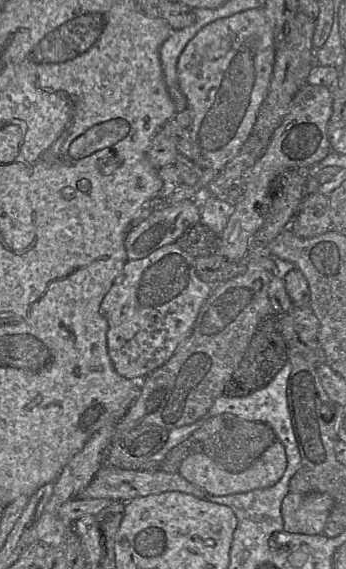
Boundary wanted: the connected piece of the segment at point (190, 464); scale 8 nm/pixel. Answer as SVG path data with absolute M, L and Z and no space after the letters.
M277 441L264 451L251 467L240 473L228 472L220 468L211 458L200 453L189 455L180 465L178 473L190 483L211 495L225 496L269 488L281 479L286 466L285 447L281 442Z

